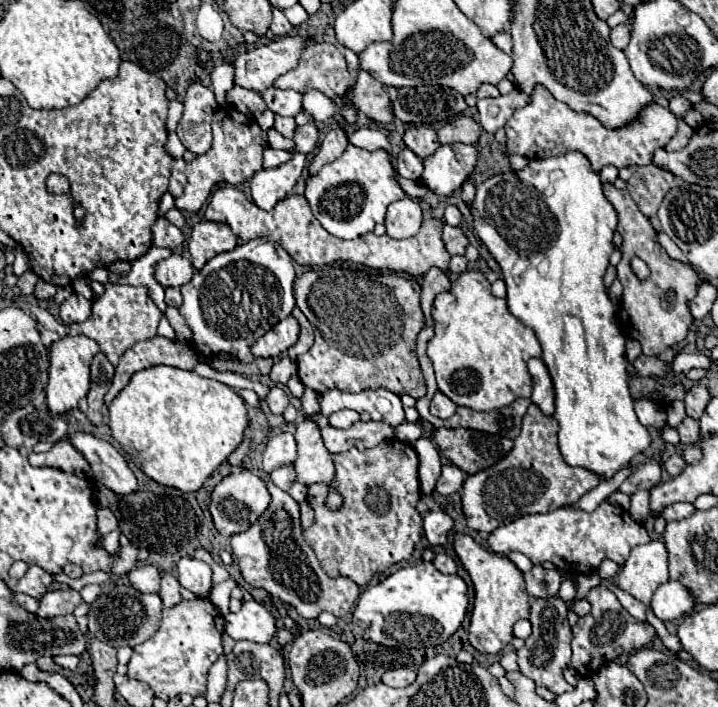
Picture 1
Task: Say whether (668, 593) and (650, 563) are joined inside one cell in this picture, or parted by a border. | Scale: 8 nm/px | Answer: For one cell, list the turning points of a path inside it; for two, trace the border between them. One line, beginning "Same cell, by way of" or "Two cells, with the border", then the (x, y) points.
Two cells, with the border (648, 605), (651, 603), (655, 590), (657, 590), (659, 586), (665, 584), (665, 582), (668, 582), (670, 579)

